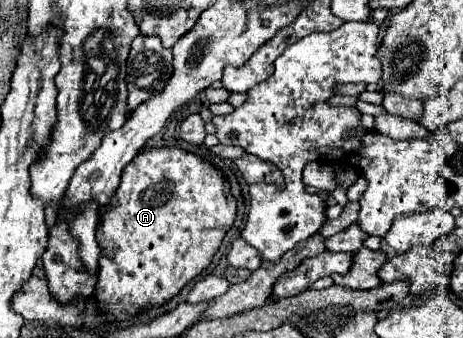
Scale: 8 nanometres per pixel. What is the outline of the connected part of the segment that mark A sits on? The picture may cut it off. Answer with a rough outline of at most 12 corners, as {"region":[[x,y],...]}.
{"region":[[145,149],[103,209],[103,321],[163,305],[237,215],[219,171]]}

